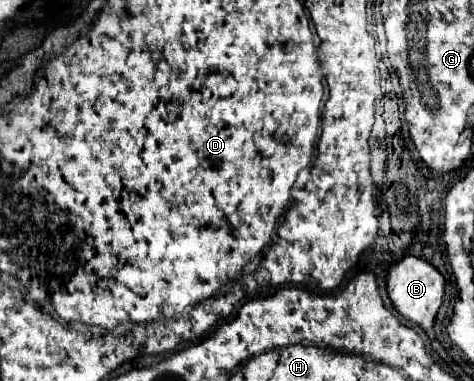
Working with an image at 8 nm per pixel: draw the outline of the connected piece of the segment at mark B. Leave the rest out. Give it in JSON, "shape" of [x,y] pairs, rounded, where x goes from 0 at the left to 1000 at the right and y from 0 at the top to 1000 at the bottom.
{"shape":[[[857,672],[840,693],[827,693],[819,709],[819,777],[831,793],[831,808],[848,808],[844,824],[852,835],[878,845],[899,871],[914,919],[935,945],[945,945],[945,932],[918,887],[914,866],[920,819],[932,803],[932,782],[937,782],[937,724],[899,682],[886,682],[878,672]]]}

